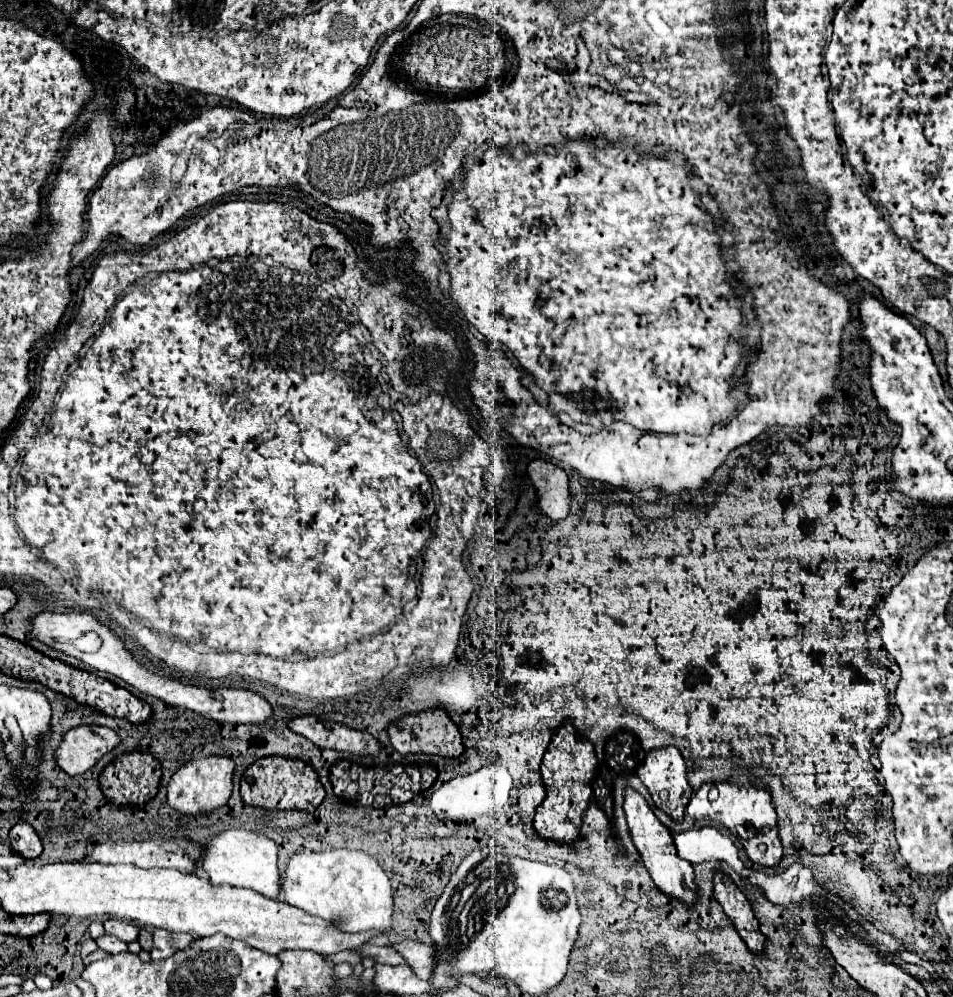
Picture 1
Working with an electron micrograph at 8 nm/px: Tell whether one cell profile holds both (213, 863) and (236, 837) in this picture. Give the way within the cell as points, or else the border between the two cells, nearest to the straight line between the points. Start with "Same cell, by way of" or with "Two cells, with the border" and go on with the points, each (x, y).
Same cell, by way of (225, 847)

